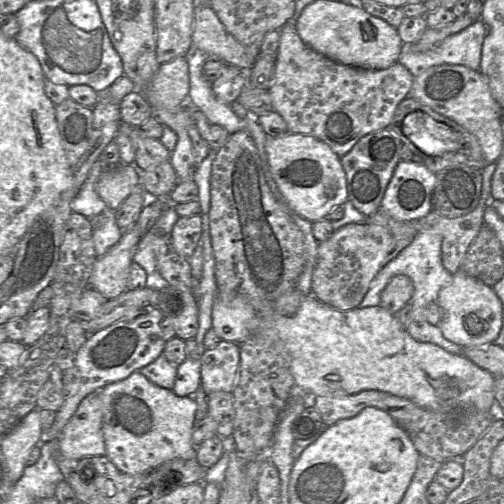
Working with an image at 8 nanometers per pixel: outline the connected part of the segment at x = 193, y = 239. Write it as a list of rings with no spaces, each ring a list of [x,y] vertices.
[[[201,215],[180,217],[171,233],[171,243],[175,252],[189,261],[198,245],[201,234]]]

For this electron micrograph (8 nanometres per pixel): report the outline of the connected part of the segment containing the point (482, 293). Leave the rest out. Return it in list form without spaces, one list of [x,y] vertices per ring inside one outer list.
[[[459,270],[452,275],[450,284],[440,290],[437,304],[441,309],[438,326],[448,340],[467,347],[494,343],[497,339],[503,324],[503,304],[492,287]]]

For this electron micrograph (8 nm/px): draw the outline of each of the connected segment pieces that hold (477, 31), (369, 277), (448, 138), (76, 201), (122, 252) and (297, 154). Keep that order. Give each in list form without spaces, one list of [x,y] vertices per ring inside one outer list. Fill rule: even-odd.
[[[476,20],[462,31],[446,37],[439,45],[426,52],[412,52],[412,44],[402,43],[398,63],[405,66],[417,77],[428,68],[442,64],[463,65],[474,71],[480,71],[481,53],[486,26],[482,20]]]
[[[347,224],[335,230],[328,240],[319,242],[312,274],[312,293],[320,301],[341,311],[360,307],[378,272],[413,239],[396,238],[385,227],[375,224]]]
[[[412,97],[405,98],[401,101],[401,104],[398,111],[409,108],[422,110],[411,112],[405,116],[402,122],[402,131],[423,153],[438,156],[462,148],[463,137],[459,132],[444,123],[434,120],[423,111],[428,108],[439,116],[438,112]]]
[[[99,159],[92,166],[85,182],[77,196],[71,202],[72,212],[79,213],[88,219],[101,215],[107,208],[98,196],[95,185],[104,170],[104,164]]]
[[[136,224],[124,232],[121,239],[95,262],[89,277],[89,287],[107,300],[123,294],[127,290],[133,255],[142,236]]]
[[[290,132],[282,137],[268,136],[265,150],[274,181],[288,207],[299,216],[313,223],[325,219],[334,207],[348,200],[341,157],[326,143],[313,136]]]

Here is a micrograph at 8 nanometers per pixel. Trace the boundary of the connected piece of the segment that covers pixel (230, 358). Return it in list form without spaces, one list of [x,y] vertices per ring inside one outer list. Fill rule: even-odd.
[[[222,340],[201,356],[201,385],[209,396],[218,391],[233,393],[240,377],[240,344]]]

